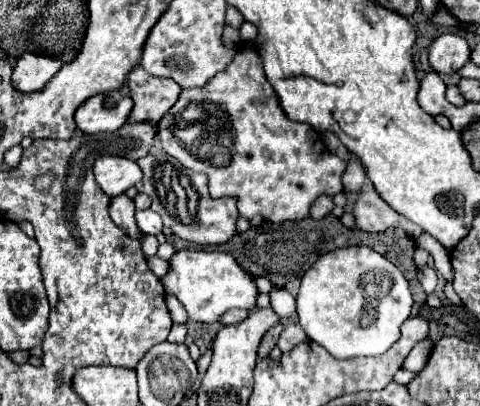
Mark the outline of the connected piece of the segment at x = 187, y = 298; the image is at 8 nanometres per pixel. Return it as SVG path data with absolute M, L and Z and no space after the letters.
M179 250L171 258L171 270L161 280L169 294L175 294L185 306L187 314L195 322L217 322L229 308L255 310L257 308L257 286L245 270L227 252L203 252L203 250Z

